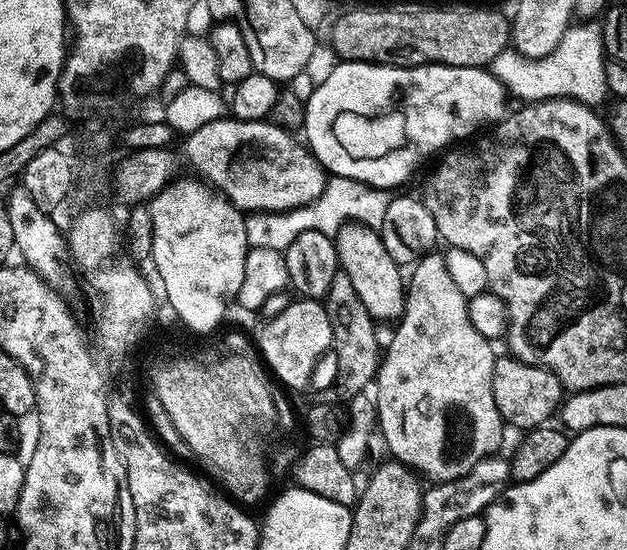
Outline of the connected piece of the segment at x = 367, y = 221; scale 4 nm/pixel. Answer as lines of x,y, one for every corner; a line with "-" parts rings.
332,176
321,195
313,204
305,207
287,210
284,213
257,213
244,218
246,223
246,239
250,248
270,247
274,250
287,249
303,231
319,231
321,234
333,237
343,225
349,222
369,226
378,230
385,219
386,208
392,196
388,190
373,188
348,177

